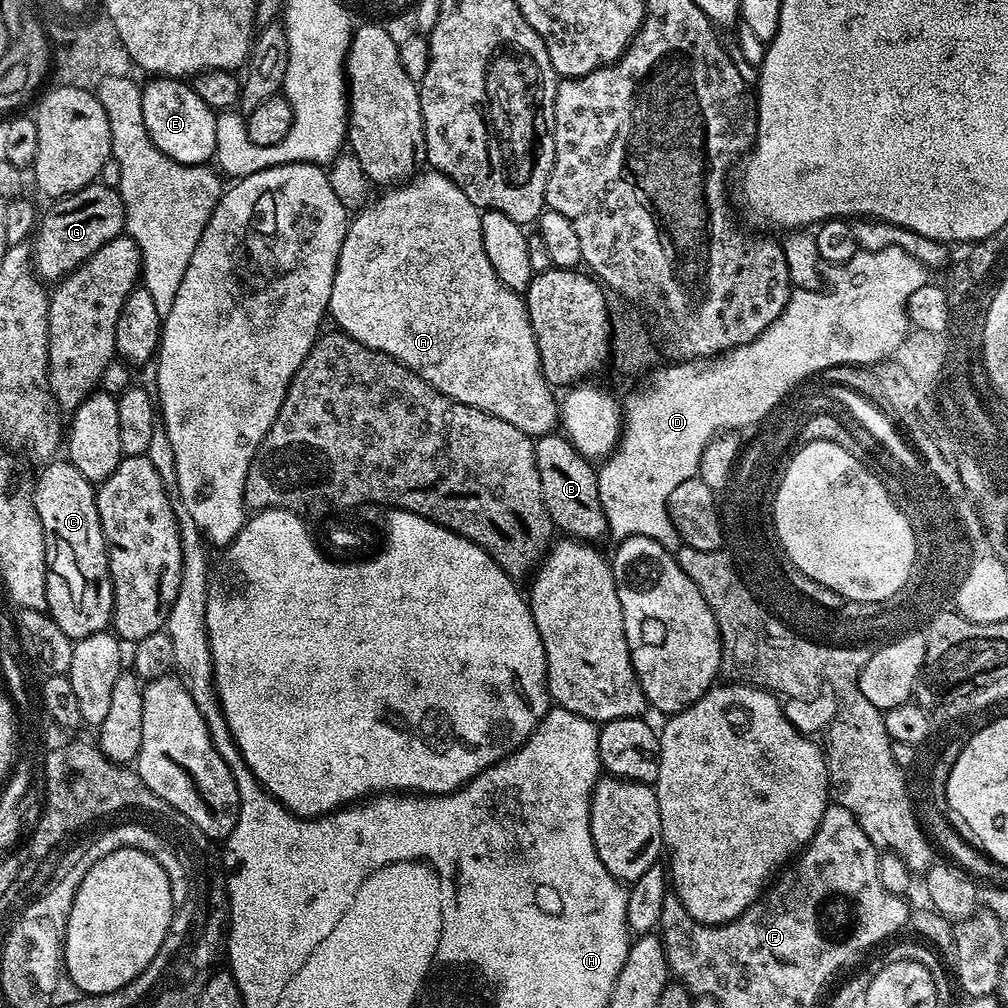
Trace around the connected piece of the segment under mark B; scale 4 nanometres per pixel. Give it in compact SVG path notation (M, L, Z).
M553 430L546 436L535 437L534 458L538 478L542 482L542 498L553 525L561 533L585 542L600 542L608 532L606 514L598 498L597 469L593 461L583 456L567 436Z

